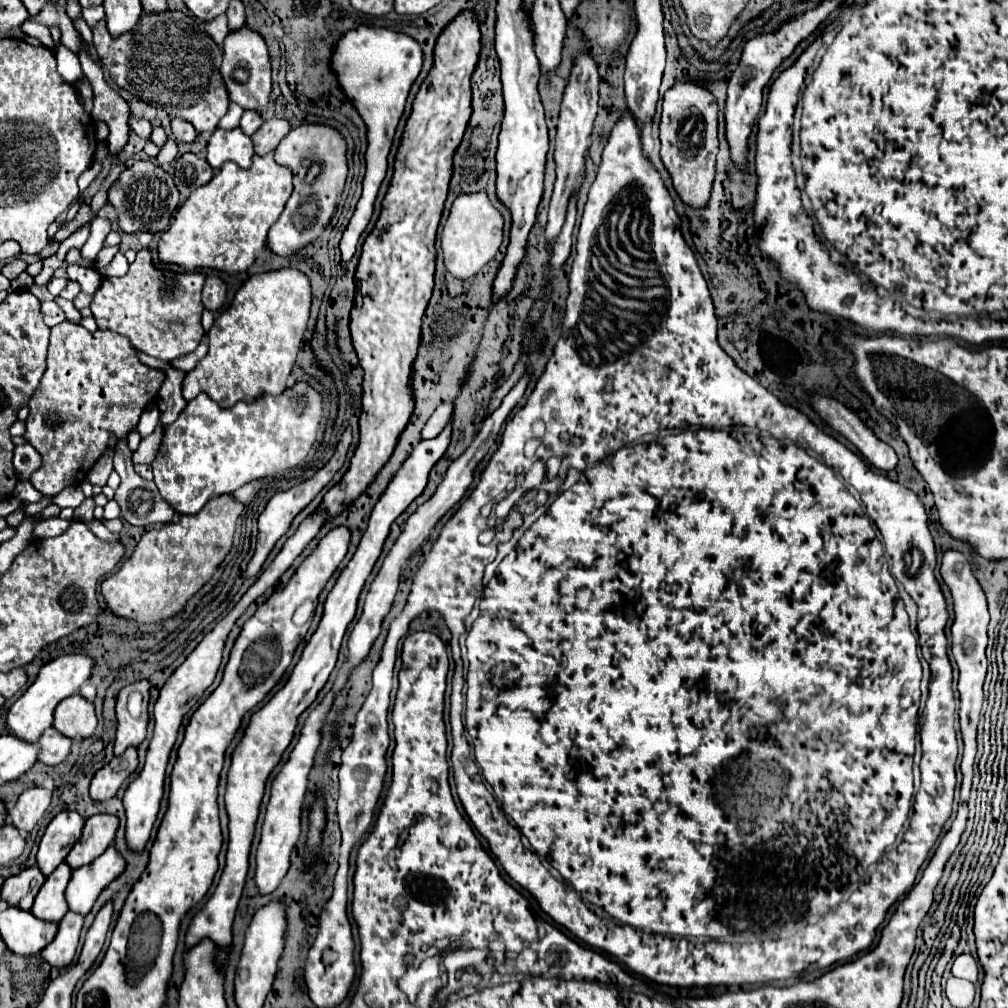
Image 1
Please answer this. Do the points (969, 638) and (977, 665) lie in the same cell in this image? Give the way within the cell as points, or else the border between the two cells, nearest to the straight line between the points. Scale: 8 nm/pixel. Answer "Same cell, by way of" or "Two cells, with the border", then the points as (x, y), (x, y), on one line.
Same cell, by way of (971, 653)

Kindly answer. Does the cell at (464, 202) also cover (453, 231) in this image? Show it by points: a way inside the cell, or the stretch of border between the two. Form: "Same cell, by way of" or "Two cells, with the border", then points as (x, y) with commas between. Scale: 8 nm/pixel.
Same cell, by way of (462, 217)

